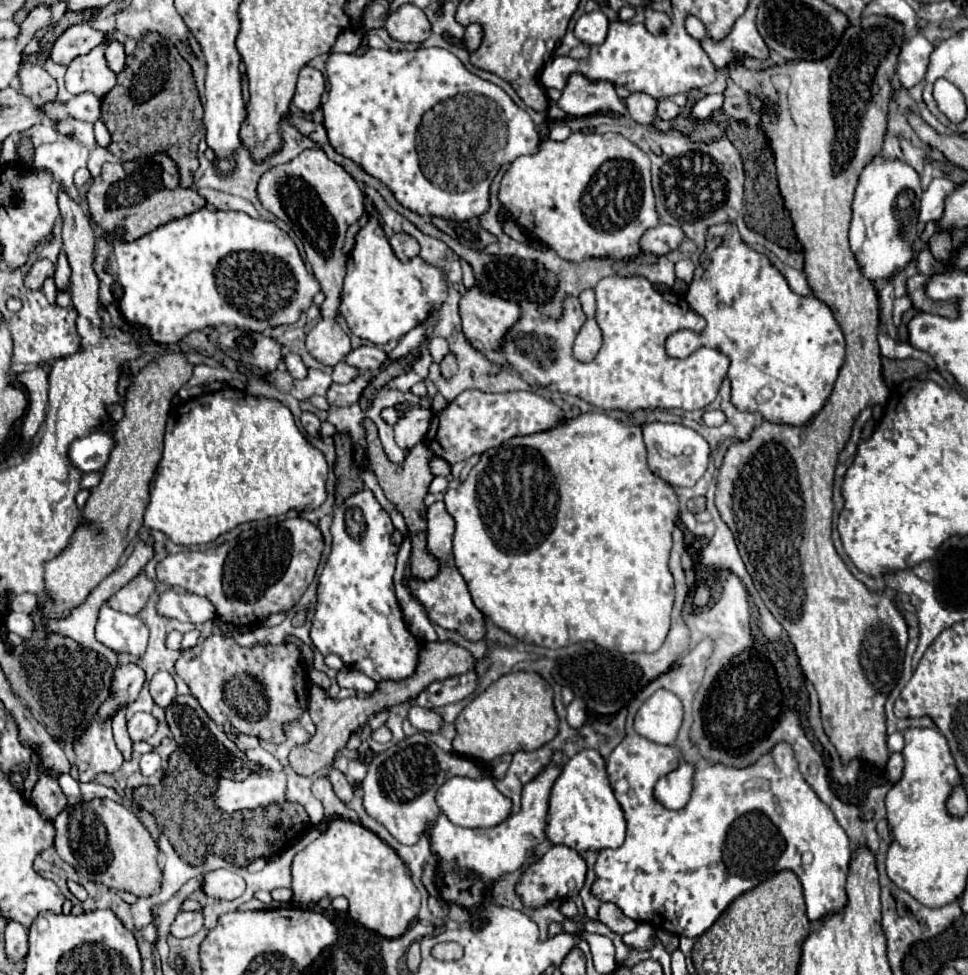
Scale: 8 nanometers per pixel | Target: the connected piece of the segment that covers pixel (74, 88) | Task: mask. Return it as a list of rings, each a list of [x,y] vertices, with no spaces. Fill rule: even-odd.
[[[98,45],[98,49],[92,49],[88,55],[76,57],[68,65],[66,73],[66,89],[72,95],[80,93],[94,93],[98,97],[104,97],[116,83],[116,75],[106,69],[106,59],[104,59],[104,49],[106,45]]]

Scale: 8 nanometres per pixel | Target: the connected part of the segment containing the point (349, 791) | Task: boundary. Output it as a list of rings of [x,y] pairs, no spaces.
[[[332,769],[330,775],[328,775],[328,779],[330,779],[330,785],[332,785],[334,793],[338,795],[338,799],[344,801],[344,803],[348,803],[348,801],[352,799],[352,795],[354,795],[354,789],[352,789],[352,785],[346,781],[346,777],[344,777],[340,771]]]

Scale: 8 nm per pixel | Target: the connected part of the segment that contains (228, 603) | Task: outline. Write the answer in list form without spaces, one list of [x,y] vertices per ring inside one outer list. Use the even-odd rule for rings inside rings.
[[[294,517],[284,521],[272,521],[270,525],[260,525],[258,529],[242,531],[236,541],[228,541],[220,547],[206,549],[206,551],[184,551],[178,555],[168,555],[164,561],[158,563],[156,573],[158,581],[174,587],[182,587],[188,593],[206,597],[216,607],[220,619],[234,623],[234,625],[256,625],[262,623],[268,615],[290,611],[302,593],[308,589],[316,575],[316,567],[320,563],[324,549],[324,539],[318,525],[310,523],[308,519]]]

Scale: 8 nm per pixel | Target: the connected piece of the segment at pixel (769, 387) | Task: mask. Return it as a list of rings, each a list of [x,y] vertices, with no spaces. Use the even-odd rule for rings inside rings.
[[[726,223],[710,229],[706,251],[700,257],[700,267],[696,269],[686,301],[708,323],[702,331],[704,343],[730,359],[730,401],[738,411],[758,413],[770,423],[804,425],[824,407],[844,361],[844,335],[840,325],[826,303],[814,296],[796,295],[782,273],[770,265],[768,257],[752,251],[740,239],[734,225]]]

